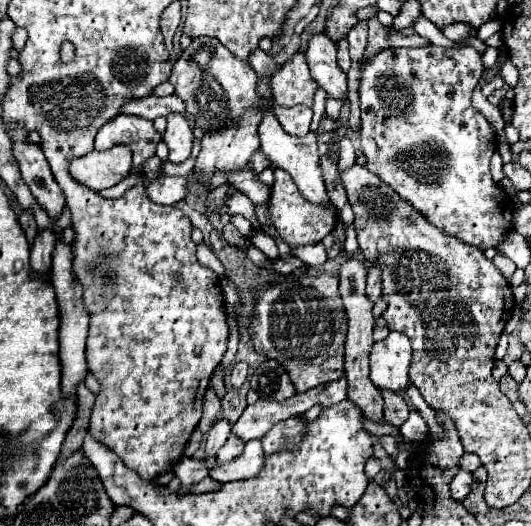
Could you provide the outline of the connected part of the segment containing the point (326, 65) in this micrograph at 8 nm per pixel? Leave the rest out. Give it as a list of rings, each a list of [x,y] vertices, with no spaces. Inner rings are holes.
[[[314,35],[308,41],[306,61],[314,81],[328,93],[328,97],[348,103],[348,79],[346,73],[338,67],[336,45],[324,35]]]

